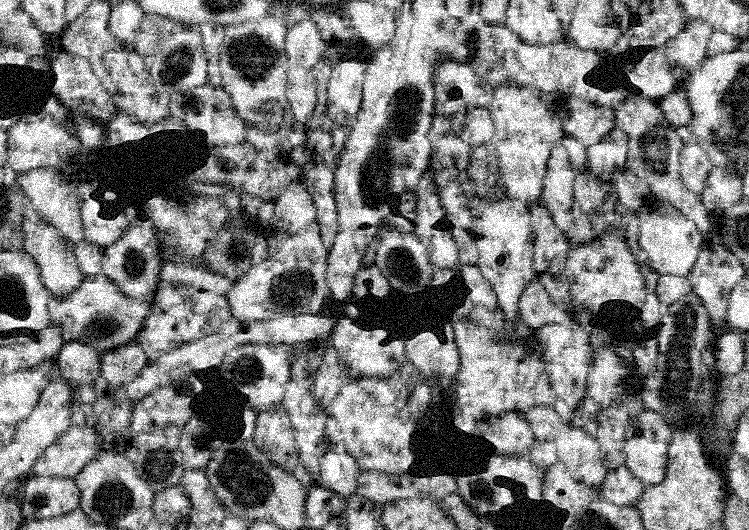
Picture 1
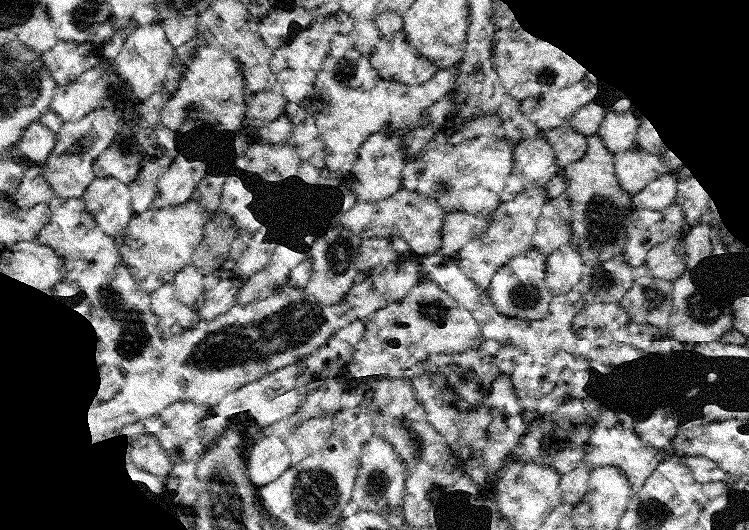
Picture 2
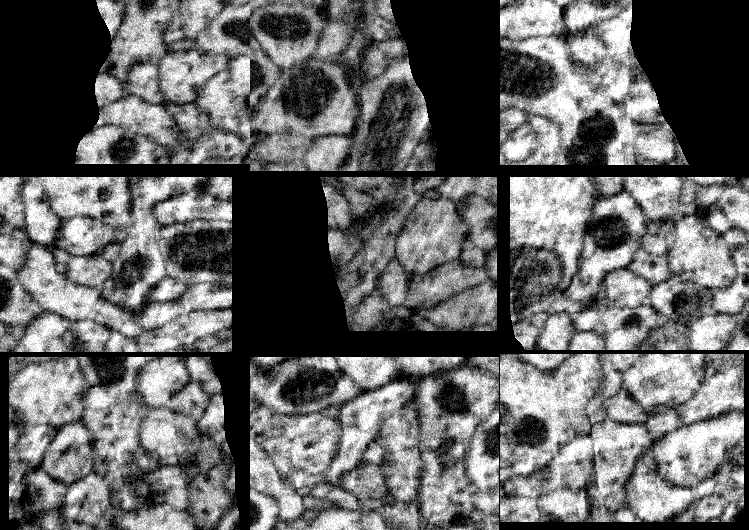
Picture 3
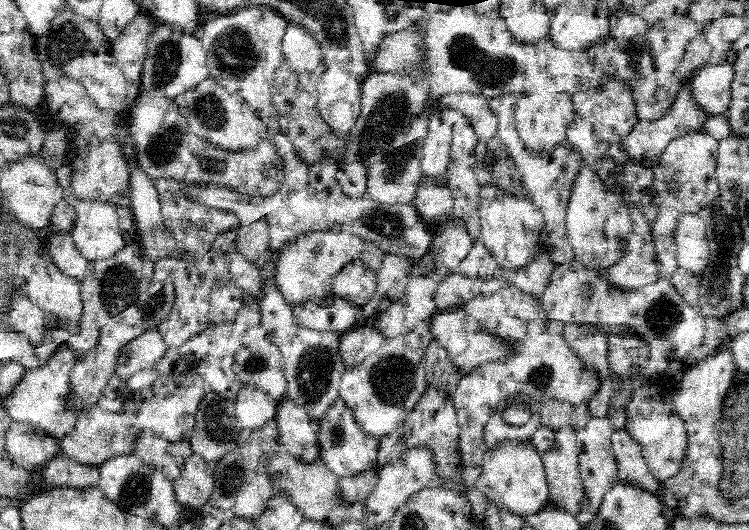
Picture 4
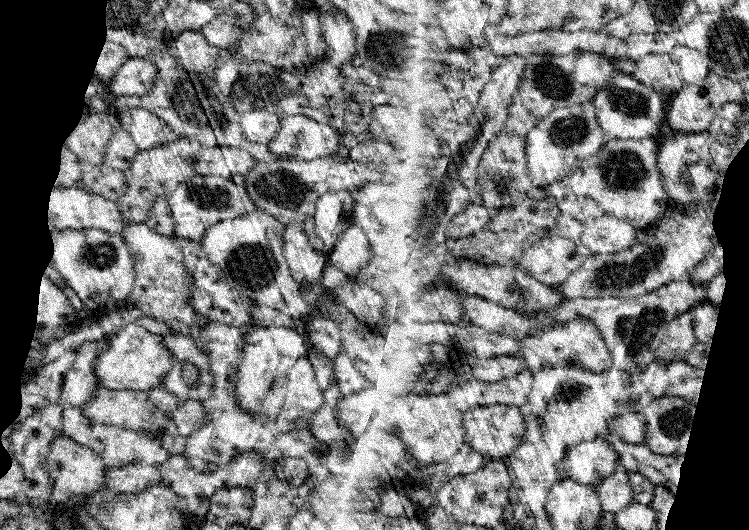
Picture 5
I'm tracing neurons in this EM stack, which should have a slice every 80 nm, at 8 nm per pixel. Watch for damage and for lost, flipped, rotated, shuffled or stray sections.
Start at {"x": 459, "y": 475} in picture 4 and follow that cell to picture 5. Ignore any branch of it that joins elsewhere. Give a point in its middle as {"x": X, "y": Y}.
{"x": 211, "y": 299}

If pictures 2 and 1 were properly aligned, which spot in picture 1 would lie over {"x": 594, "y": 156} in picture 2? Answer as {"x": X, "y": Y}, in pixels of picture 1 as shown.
{"x": 302, "y": 515}

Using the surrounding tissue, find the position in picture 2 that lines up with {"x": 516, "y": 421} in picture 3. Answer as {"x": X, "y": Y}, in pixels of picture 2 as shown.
{"x": 363, "y": 74}

